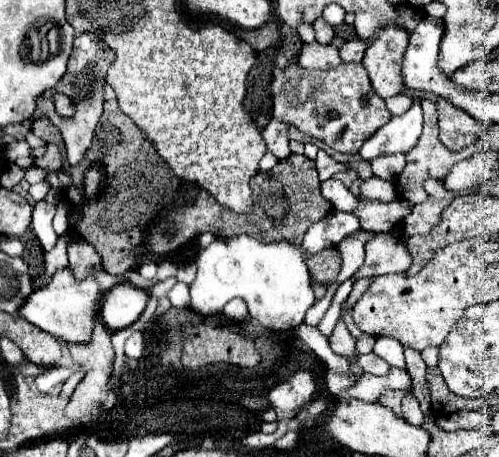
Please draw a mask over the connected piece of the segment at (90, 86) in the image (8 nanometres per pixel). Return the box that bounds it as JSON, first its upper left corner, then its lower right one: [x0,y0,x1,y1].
[39,33,115,167]

